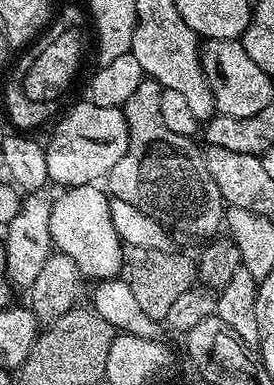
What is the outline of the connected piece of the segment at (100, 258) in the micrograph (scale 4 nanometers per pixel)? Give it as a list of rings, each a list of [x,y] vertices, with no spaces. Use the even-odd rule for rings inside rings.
[[[80,185],[68,188],[57,201],[50,204],[48,231],[52,246],[75,259],[78,274],[82,278],[100,281],[116,278],[124,268],[124,246],[113,227],[108,194],[97,185]]]

